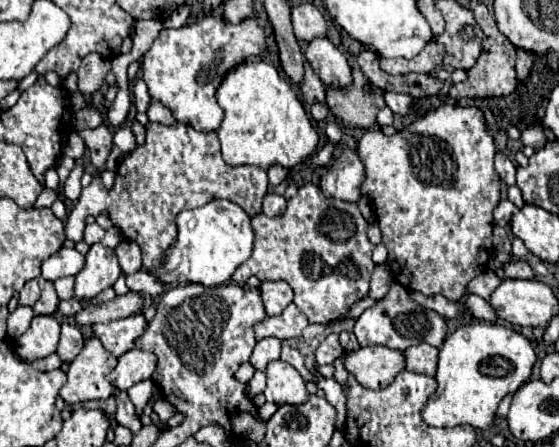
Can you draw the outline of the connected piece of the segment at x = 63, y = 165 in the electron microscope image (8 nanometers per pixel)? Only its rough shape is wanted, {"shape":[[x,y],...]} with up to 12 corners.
{"shape":[[63,155],[56,166],[63,192],[64,183],[76,165],[75,160]]}

